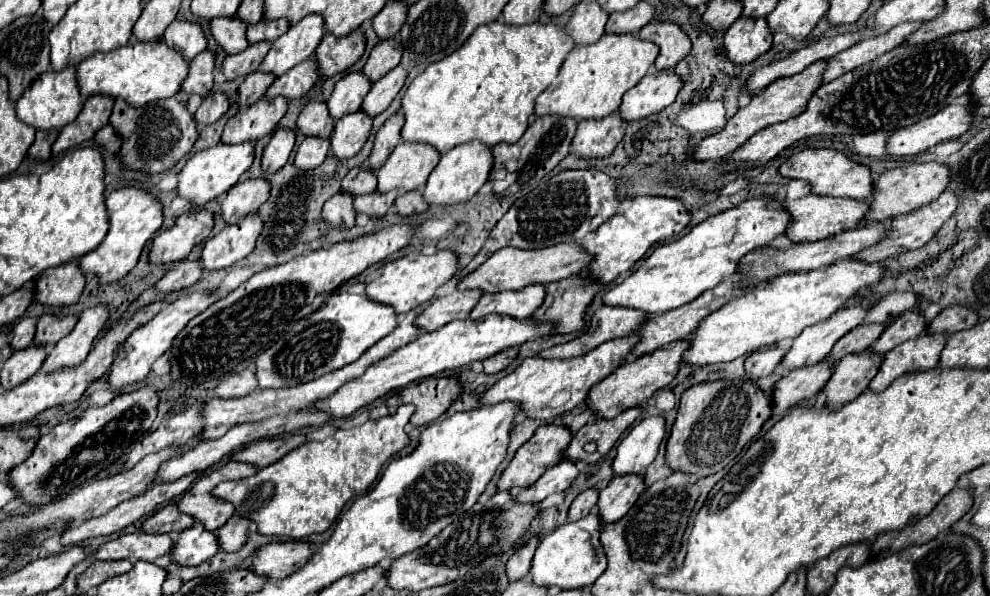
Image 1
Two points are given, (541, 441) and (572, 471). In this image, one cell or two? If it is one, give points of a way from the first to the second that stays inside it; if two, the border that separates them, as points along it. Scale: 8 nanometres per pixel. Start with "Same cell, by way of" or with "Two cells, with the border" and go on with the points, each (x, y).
Two cells, with the border (513, 491), (535, 484), (548, 468), (559, 464), (561, 459), (563, 459)

